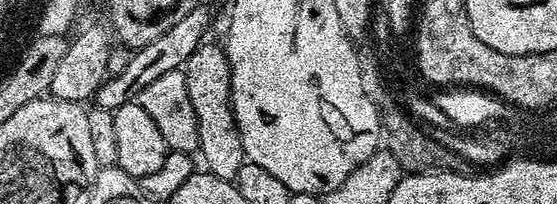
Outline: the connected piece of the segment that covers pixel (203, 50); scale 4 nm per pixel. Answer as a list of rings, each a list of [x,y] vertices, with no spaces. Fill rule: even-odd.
[[[204,42],[187,59],[185,71],[189,102],[193,102],[193,114],[197,114],[198,155],[203,156],[202,167],[217,178],[234,181],[245,157],[241,134],[237,130],[237,122],[231,109],[231,67],[227,61],[227,53],[220,45],[218,48],[215,44]]]

